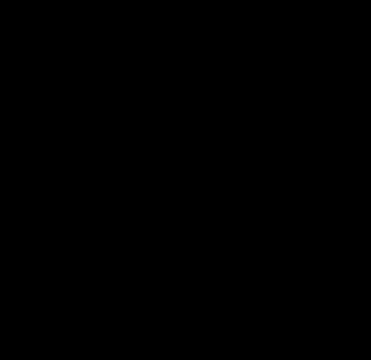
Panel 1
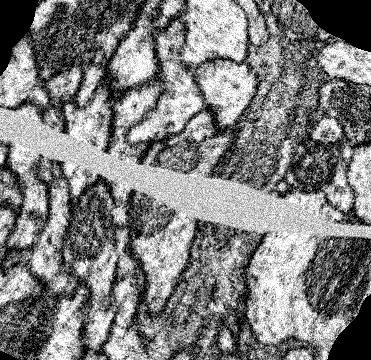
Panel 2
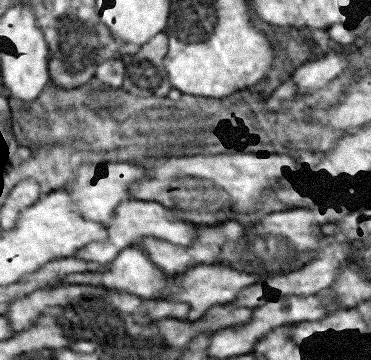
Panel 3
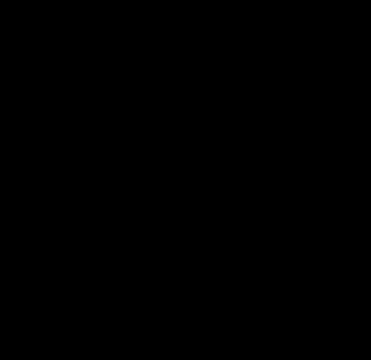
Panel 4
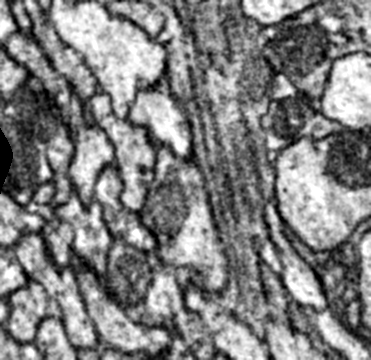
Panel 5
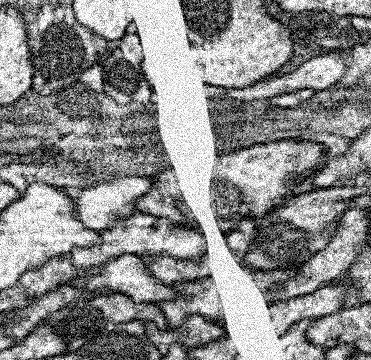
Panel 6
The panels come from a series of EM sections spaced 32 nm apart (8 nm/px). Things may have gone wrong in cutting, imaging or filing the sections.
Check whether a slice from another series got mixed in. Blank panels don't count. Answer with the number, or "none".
none

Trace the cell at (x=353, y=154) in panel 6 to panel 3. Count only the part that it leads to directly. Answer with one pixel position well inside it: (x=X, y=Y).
(x=352, y=157)

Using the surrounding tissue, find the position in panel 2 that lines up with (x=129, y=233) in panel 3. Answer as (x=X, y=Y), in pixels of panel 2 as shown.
(x=168, y=85)

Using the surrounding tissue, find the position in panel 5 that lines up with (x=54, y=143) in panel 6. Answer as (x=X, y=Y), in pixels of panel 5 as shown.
(x=211, y=63)

